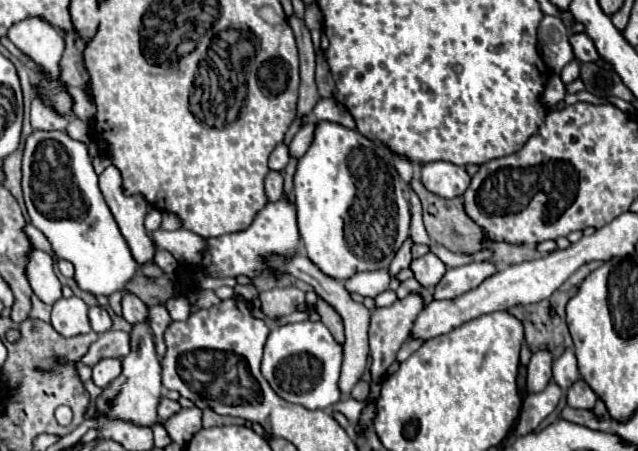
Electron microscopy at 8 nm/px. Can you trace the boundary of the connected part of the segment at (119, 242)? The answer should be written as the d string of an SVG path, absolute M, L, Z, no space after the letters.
M32 131L32 135L26 139L22 157L22 191L32 225L36 225L48 237L54 253L60 259L74 263L74 279L80 285L80 289L92 295L112 295L114 291L122 291L122 287L136 273L138 265L134 265L130 249L98 189L98 175L94 173L88 145L72 139L66 131Z

